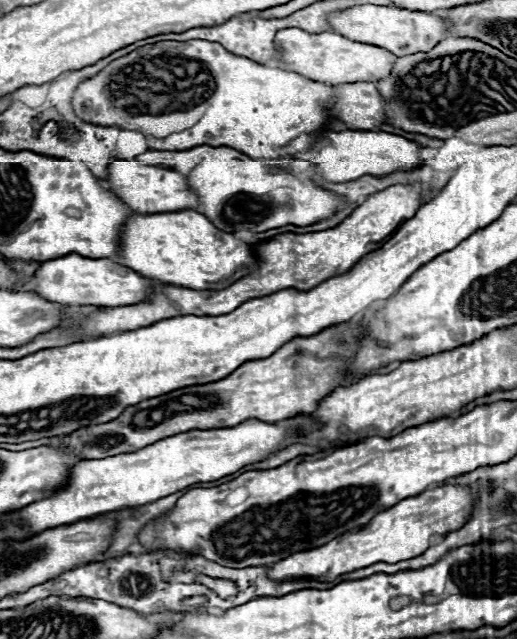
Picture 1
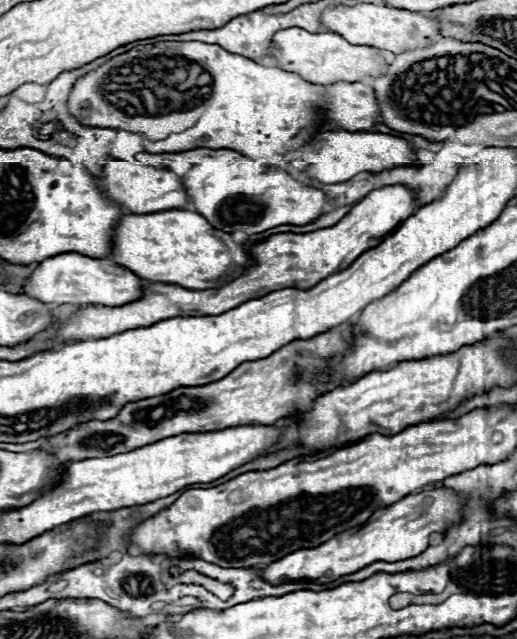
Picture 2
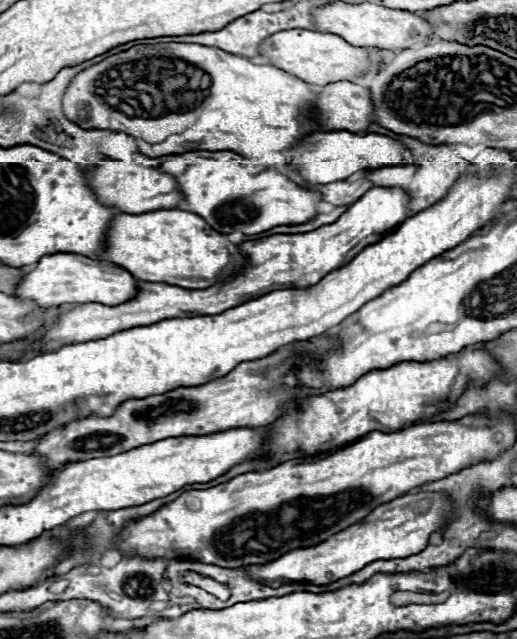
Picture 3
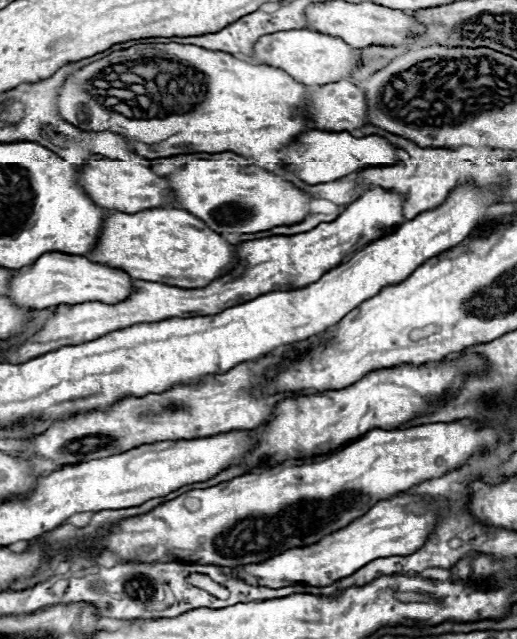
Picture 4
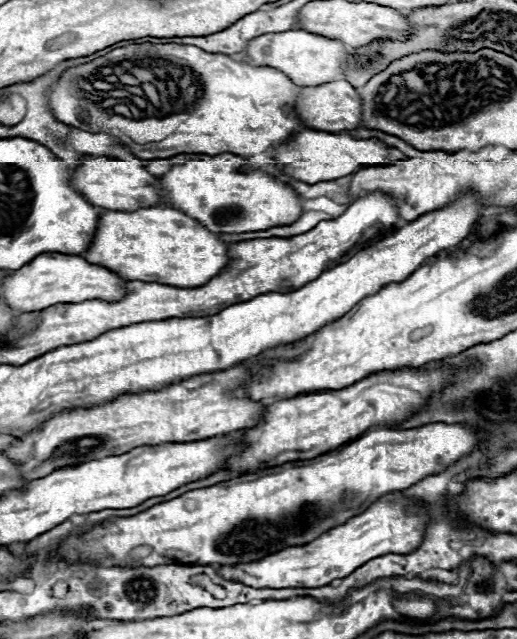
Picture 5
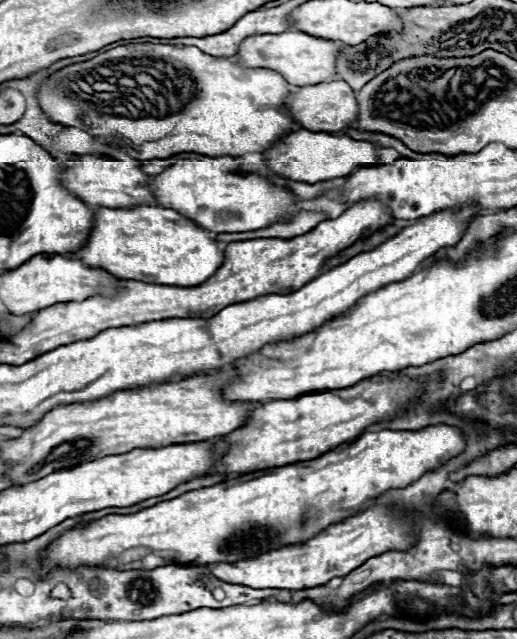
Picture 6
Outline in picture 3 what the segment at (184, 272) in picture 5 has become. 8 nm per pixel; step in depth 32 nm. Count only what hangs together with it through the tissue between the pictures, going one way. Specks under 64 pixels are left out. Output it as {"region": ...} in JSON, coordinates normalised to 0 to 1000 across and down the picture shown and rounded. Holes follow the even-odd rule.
{"region":[[[344,326],[275,335],[228,332],[209,351],[197,394],[182,404],[205,404],[205,410],[221,410],[221,416],[244,416],[267,438],[321,441],[364,454],[402,451],[472,413],[456,382],[410,360],[387,338]]]}

